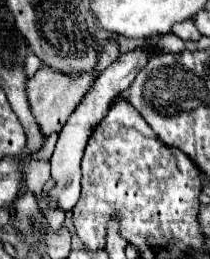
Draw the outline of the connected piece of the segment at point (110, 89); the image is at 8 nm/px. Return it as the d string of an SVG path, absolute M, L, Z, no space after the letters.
M153 43L121 55L121 59L117 59L115 63L111 63L111 67L107 67L97 77L97 81L93 83L93 87L87 91L87 95L83 97L83 101L79 103L79 107L73 111L73 115L65 123L63 131L59 133L59 141L57 141L57 147L53 151L53 157L49 161L49 165L51 165L51 179L55 181L55 185L47 191L47 195L49 195L51 201L57 203L59 209L63 209L63 211L73 209L73 205L79 199L79 193L81 193L81 183L79 183L81 181L81 167L79 165L81 165L83 149L85 149L85 143L87 143L87 139L91 135L91 129L103 119L103 115L107 113L107 109L115 101L115 97L119 93L123 93L123 91L129 89L129 85L133 83L135 75L147 65L147 59L155 57L155 55L161 55L161 51Z

